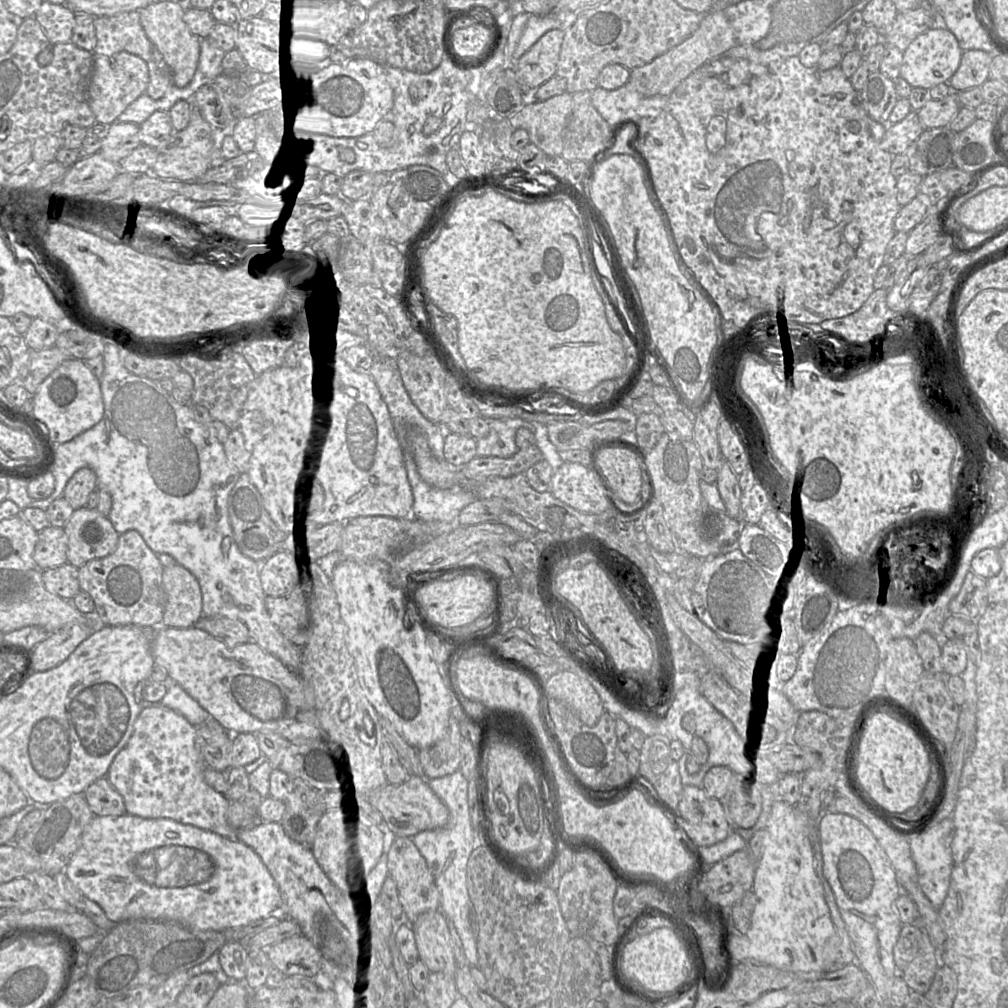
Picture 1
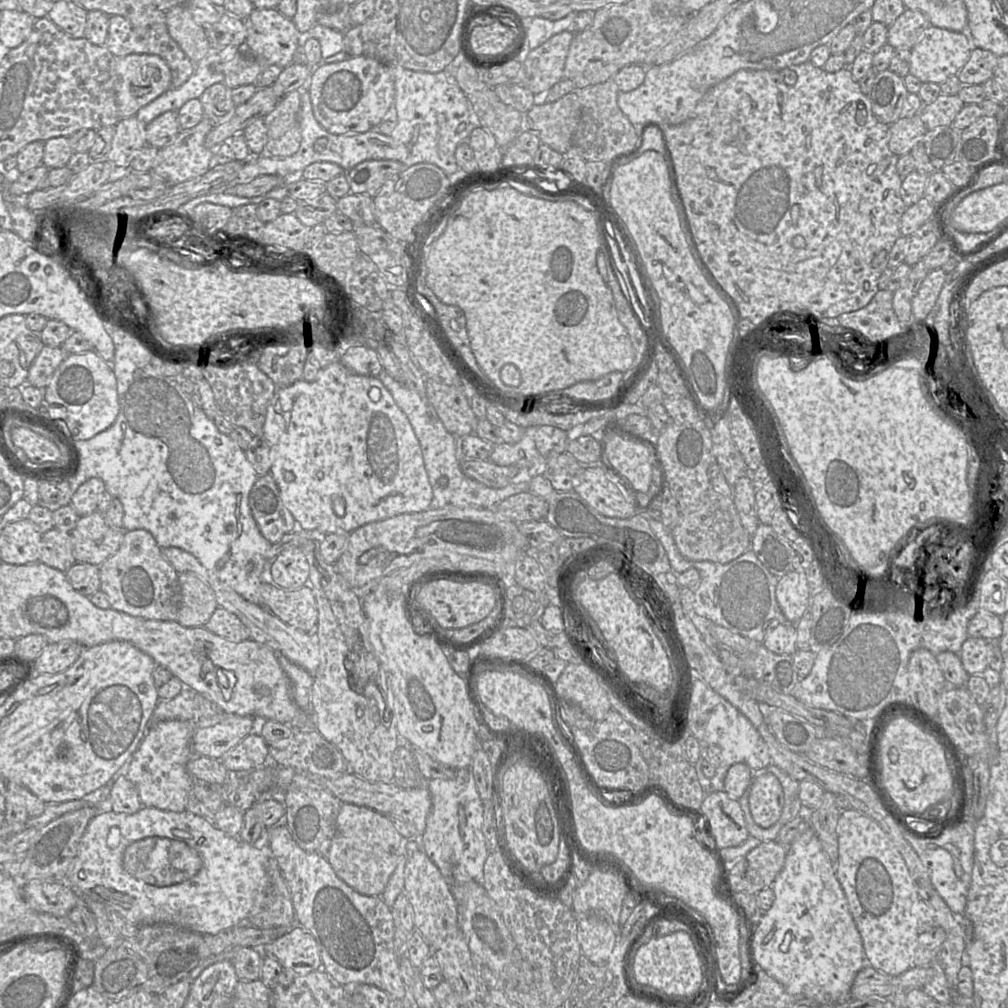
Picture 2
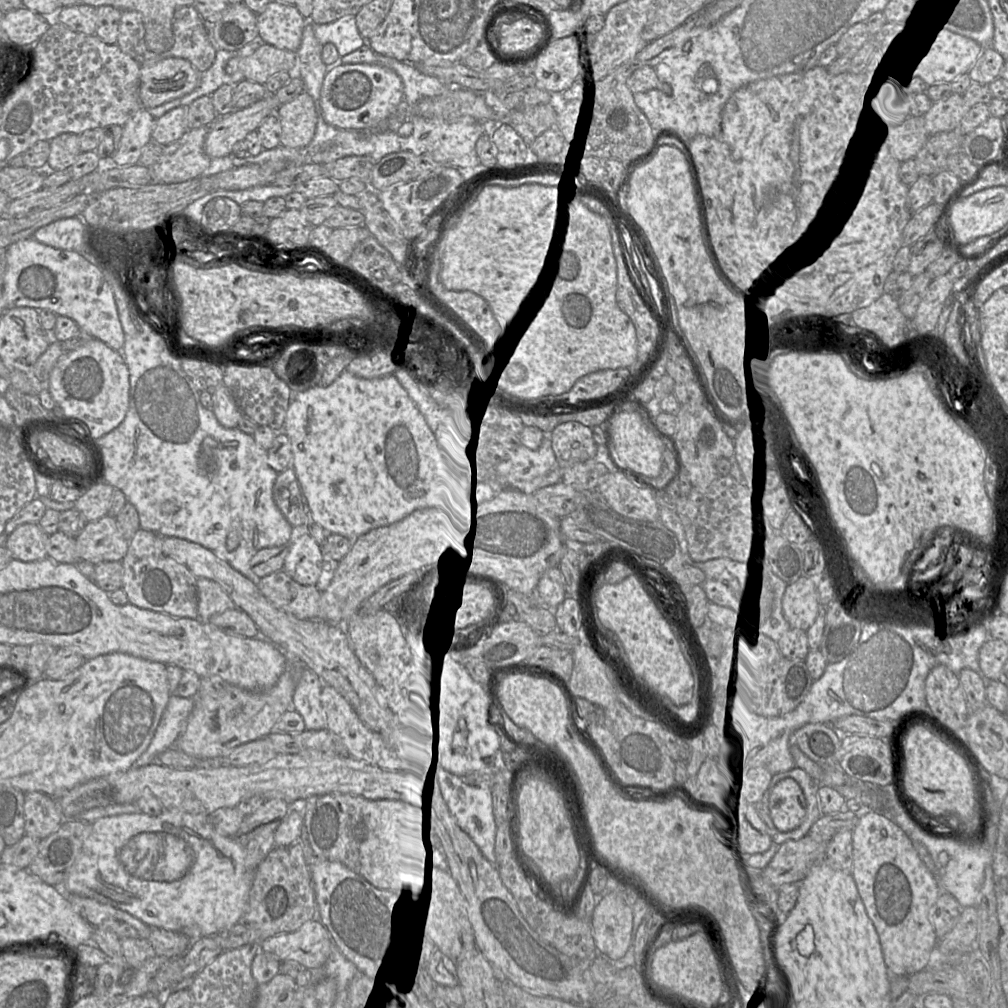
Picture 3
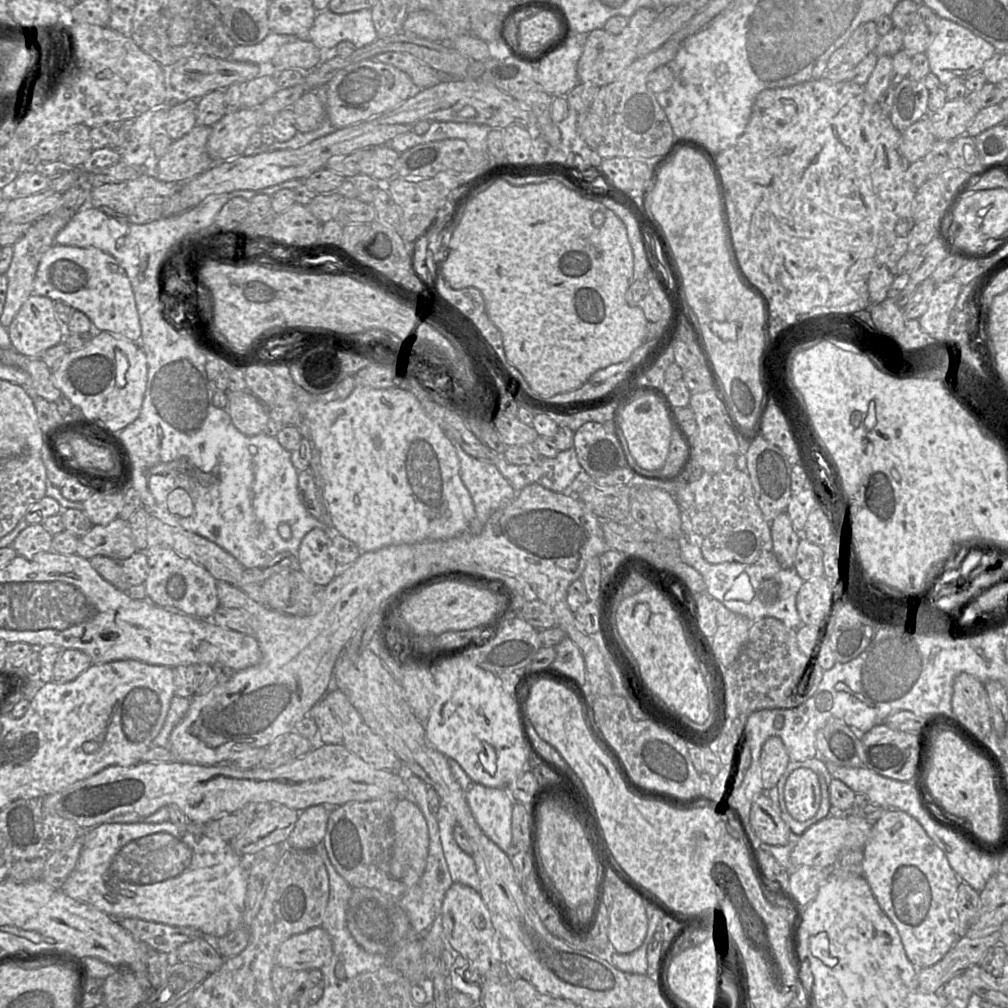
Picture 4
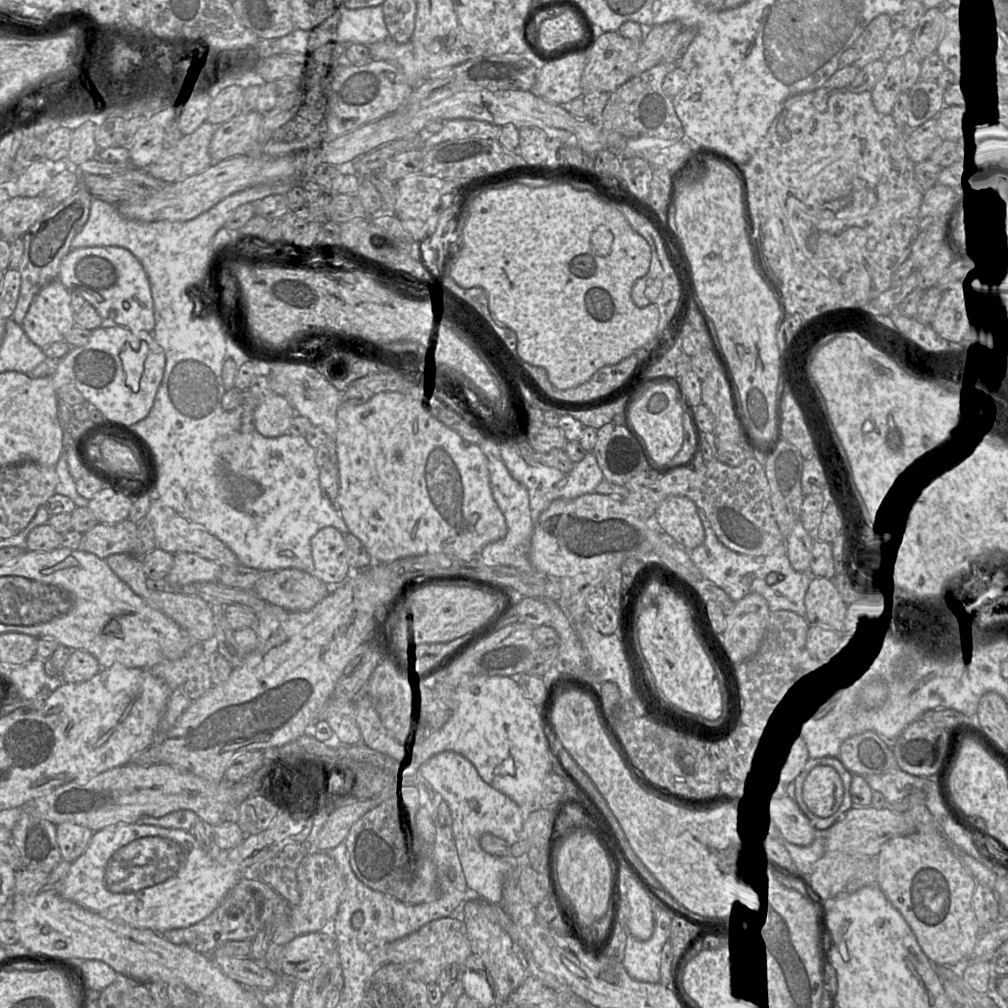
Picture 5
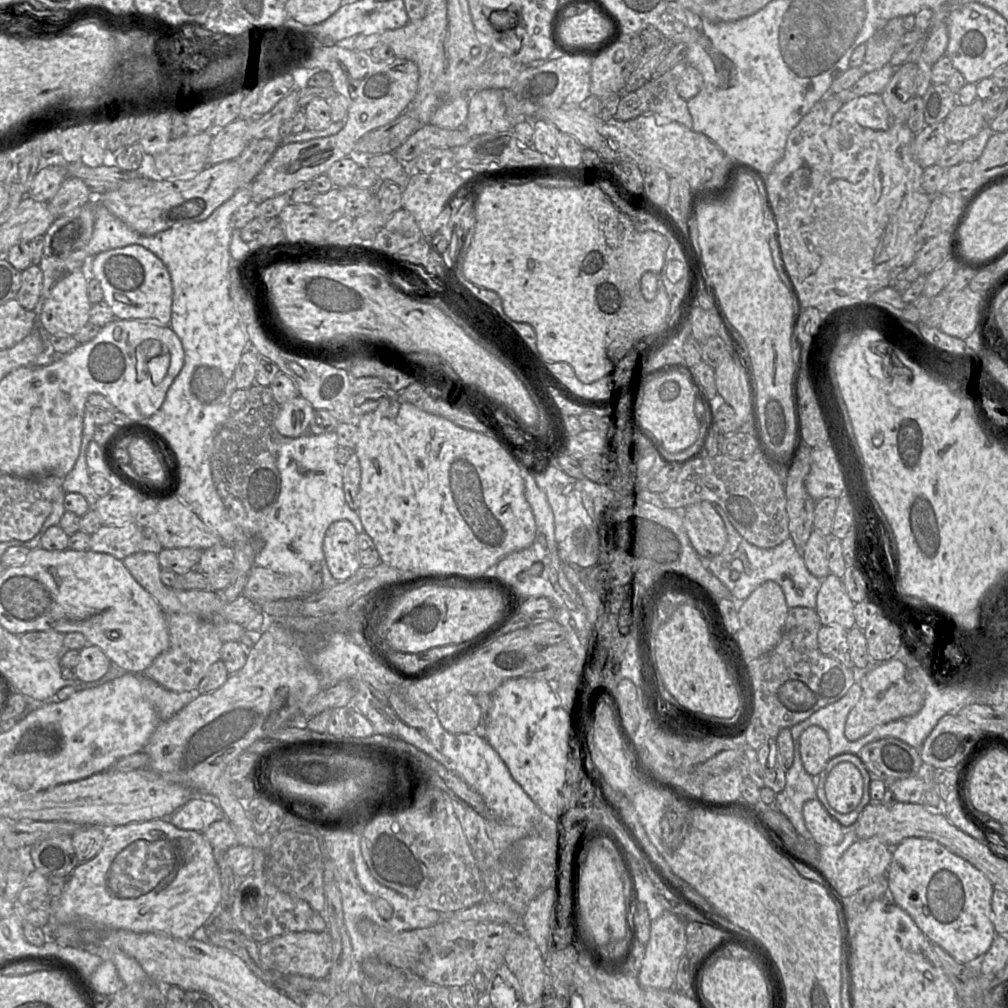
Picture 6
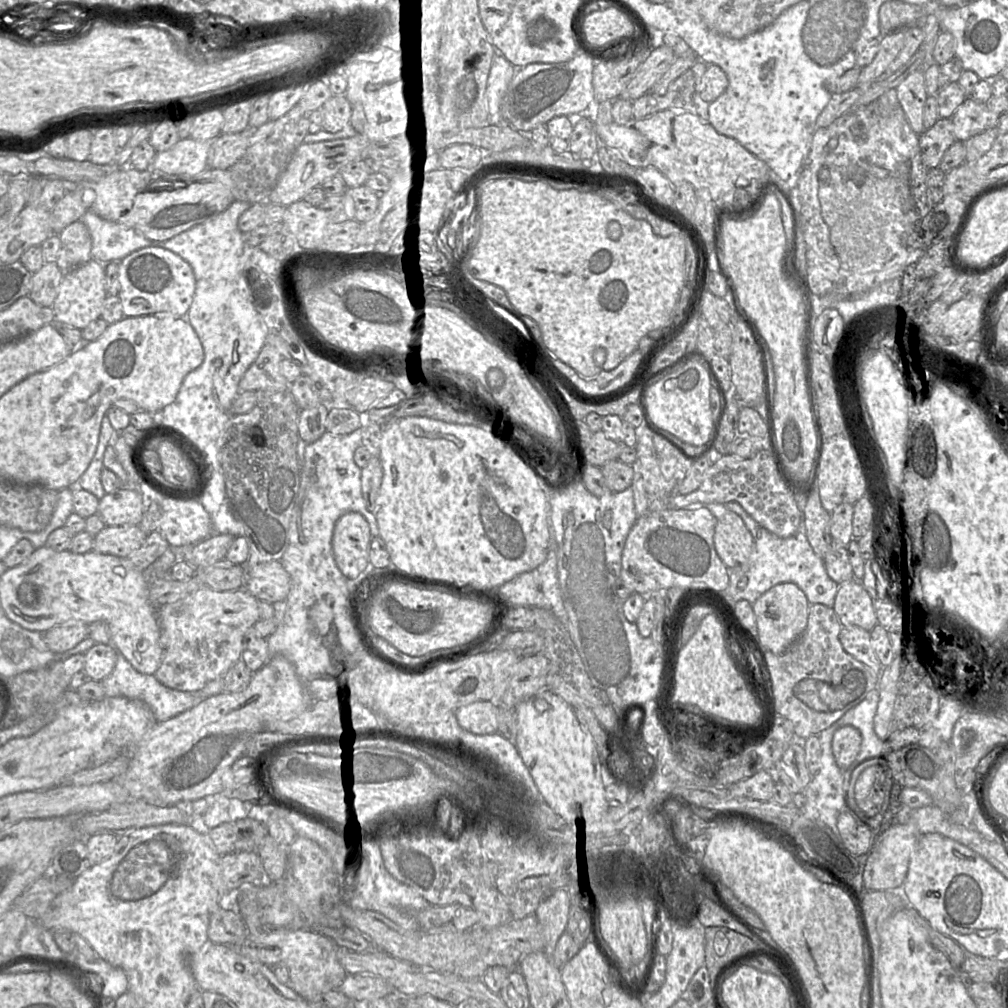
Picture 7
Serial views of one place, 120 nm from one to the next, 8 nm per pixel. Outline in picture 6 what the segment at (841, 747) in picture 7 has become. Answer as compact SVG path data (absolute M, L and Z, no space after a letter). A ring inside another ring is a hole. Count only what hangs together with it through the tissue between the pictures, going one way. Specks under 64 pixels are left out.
M819 726L805 729L798 739L798 752L805 771L818 775L830 760L830 743L827 733Z

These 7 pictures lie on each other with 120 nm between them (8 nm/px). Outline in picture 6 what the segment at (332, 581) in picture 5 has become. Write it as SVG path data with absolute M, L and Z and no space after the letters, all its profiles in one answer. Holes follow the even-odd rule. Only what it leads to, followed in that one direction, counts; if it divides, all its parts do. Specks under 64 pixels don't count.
M348 520L331 524L323 540L325 560L331 575L342 582L361 567L357 558L357 531Z

